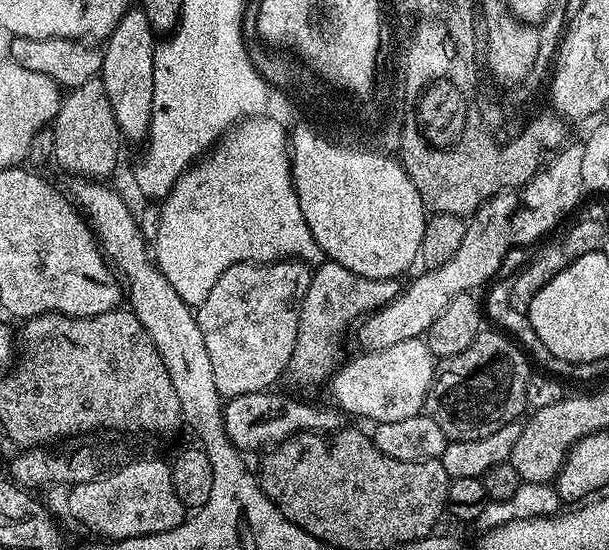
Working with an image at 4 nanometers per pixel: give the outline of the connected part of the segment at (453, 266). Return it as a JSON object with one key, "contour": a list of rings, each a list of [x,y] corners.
{"contour":[[[569,142],[567,145],[560,147],[551,157],[552,160],[545,162],[536,176],[532,178],[525,187],[519,188],[518,194],[505,193],[495,195],[493,199],[487,201],[476,210],[476,214],[467,220],[465,236],[463,237],[458,251],[441,267],[432,270],[425,270],[425,275],[420,275],[412,284],[407,284],[406,289],[401,290],[398,298],[393,303],[387,303],[384,307],[377,307],[371,315],[367,316],[359,324],[360,343],[365,352],[381,351],[390,345],[398,345],[398,341],[410,341],[411,339],[421,338],[434,325],[438,313],[446,309],[449,299],[455,295],[475,292],[475,287],[483,285],[487,279],[495,280],[496,270],[504,263],[508,251],[515,247],[524,247],[527,243],[532,243],[535,239],[543,240],[548,230],[555,223],[560,223],[576,206],[580,203],[580,198],[586,195],[584,182],[582,181],[582,153],[584,152],[583,142]]]}

